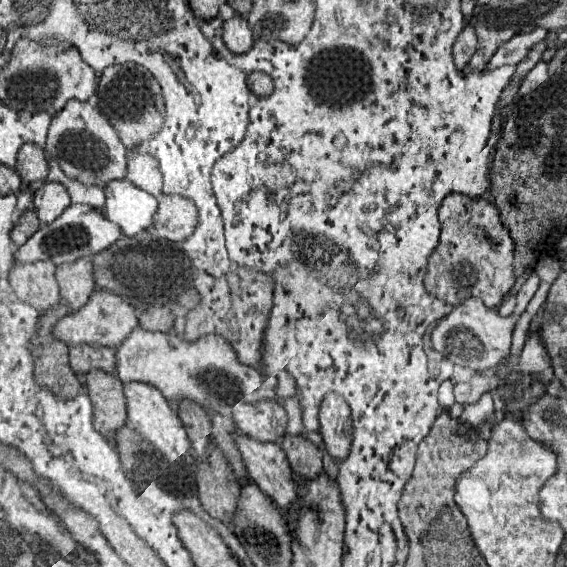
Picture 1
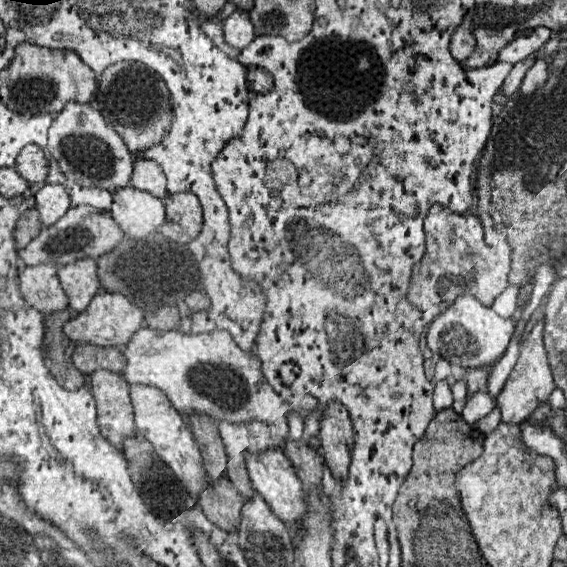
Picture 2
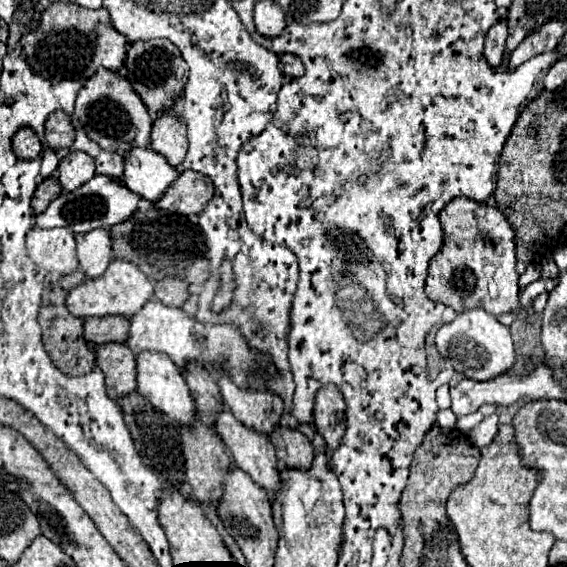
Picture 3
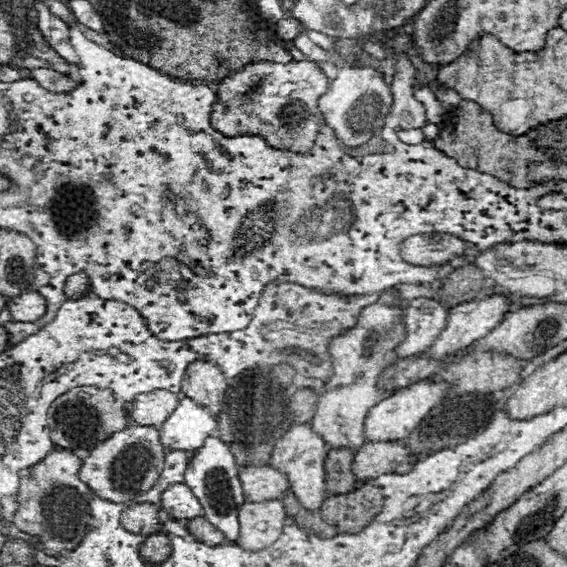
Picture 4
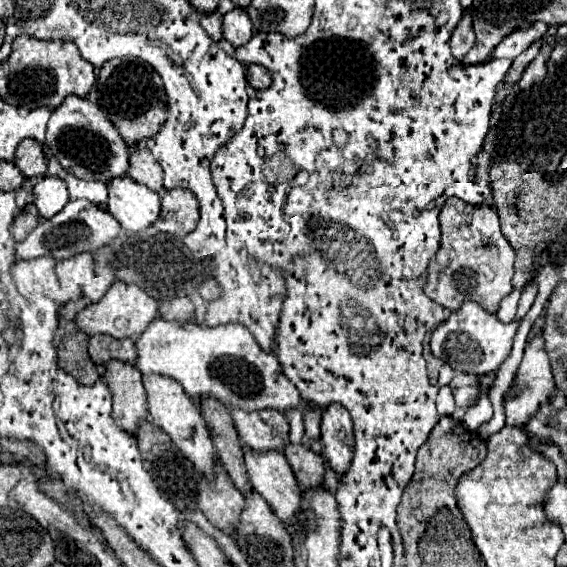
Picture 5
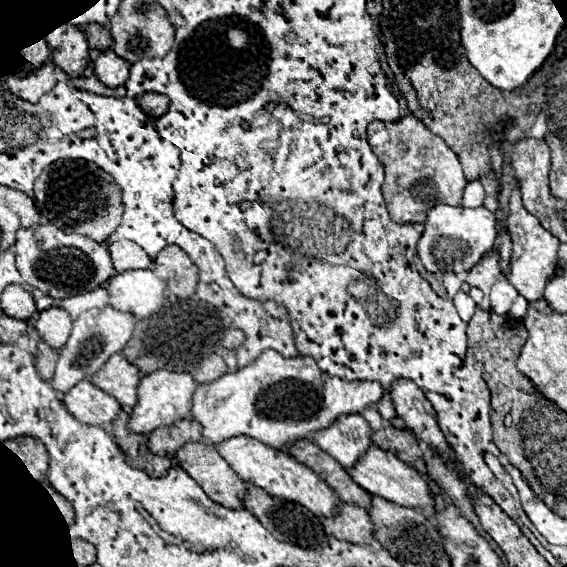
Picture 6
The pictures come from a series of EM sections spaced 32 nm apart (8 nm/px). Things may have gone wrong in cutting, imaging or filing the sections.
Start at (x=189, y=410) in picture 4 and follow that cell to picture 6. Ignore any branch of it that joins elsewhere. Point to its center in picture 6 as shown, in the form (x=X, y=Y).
(x=142, y=293)

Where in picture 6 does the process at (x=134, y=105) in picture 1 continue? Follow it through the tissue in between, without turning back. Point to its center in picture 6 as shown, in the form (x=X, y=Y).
(x=77, y=196)

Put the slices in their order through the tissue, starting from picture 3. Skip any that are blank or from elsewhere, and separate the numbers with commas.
3, 4, 1, 5, 2, 6

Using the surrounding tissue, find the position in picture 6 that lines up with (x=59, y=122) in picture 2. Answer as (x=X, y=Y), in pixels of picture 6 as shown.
(x=21, y=251)

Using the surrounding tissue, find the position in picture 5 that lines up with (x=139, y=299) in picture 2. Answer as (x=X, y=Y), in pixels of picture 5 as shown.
(x=155, y=291)

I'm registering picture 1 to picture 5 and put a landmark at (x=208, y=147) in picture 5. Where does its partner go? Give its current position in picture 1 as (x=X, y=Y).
(x=208, y=153)

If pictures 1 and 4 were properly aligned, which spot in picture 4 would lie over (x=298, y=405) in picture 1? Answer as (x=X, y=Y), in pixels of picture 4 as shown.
(x=413, y=285)

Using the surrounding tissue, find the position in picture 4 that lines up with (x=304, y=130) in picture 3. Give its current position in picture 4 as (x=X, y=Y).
(x=141, y=271)

